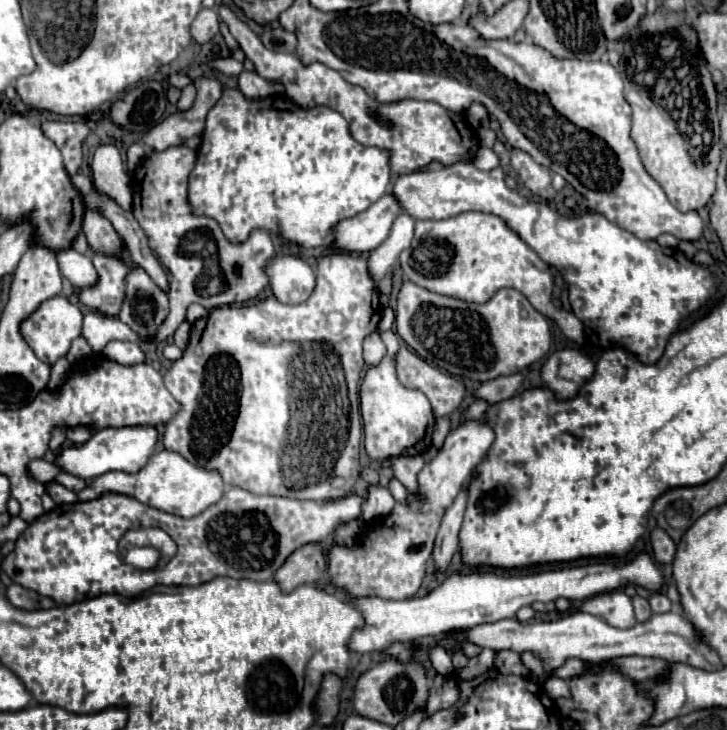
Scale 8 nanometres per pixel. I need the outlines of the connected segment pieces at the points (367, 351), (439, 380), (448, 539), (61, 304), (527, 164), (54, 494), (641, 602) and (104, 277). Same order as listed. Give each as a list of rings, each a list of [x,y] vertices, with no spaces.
[[[375,330],[373,334],[369,334],[363,342],[363,360],[367,366],[377,366],[383,358],[385,358],[387,350],[385,350],[385,344],[379,336],[379,332]]]
[[[407,346],[399,348],[395,364],[399,382],[403,386],[421,390],[429,398],[435,418],[449,416],[461,404],[465,396],[465,386],[459,380],[445,376],[437,368],[429,366]]]
[[[461,490],[459,496],[455,498],[453,506],[445,512],[445,516],[441,520],[441,528],[437,532],[435,550],[433,550],[433,566],[437,572],[447,570],[453,554],[457,552],[457,534],[459,534],[459,528],[463,522],[465,502],[467,502],[467,492]]]
[[[55,296],[55,298],[49,298],[47,302],[43,302],[43,306],[39,306],[39,310],[35,310],[35,314],[31,314],[31,318],[27,318],[27,322],[23,322],[23,326],[21,326],[21,334],[27,340],[27,344],[33,348],[35,356],[49,366],[53,366],[59,358],[63,358],[67,354],[71,342],[77,336],[81,336],[81,330],[83,330],[81,310],[73,304],[69,304],[69,300],[63,296]]]
[[[511,148],[511,168],[519,174],[519,180],[525,188],[529,188],[537,198],[553,200],[555,190],[551,186],[551,170],[539,166],[527,152]]]
[[[49,482],[49,494],[55,504],[73,504],[77,500],[73,490],[67,490],[65,486],[55,484],[55,482]]]
[[[633,596],[633,606],[635,606],[635,614],[637,614],[637,622],[643,622],[651,616],[651,610],[649,610],[649,604],[645,598],[641,596]]]
[[[79,232],[71,248],[79,254],[87,254],[97,270],[97,282],[79,290],[79,302],[105,316],[117,316],[125,298],[125,280],[131,268],[121,256],[105,256],[101,252],[93,252],[83,232]]]

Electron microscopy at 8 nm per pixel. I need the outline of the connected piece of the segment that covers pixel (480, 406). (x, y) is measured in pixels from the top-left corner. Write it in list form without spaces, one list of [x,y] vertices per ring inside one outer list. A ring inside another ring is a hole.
[[[475,400],[475,402],[469,404],[467,410],[463,412],[463,420],[479,420],[479,418],[483,418],[485,410],[487,410],[487,402]]]

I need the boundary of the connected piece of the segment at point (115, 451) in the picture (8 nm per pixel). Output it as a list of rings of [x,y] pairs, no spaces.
[[[125,426],[125,428],[103,428],[95,432],[85,444],[73,444],[67,448],[61,448],[61,452],[55,458],[55,464],[73,476],[79,476],[83,480],[87,478],[97,478],[105,472],[125,472],[133,474],[137,472],[147,458],[153,454],[157,444],[157,428],[153,426]]]

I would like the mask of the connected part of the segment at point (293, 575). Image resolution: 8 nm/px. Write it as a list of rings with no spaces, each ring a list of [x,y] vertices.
[[[307,544],[295,550],[273,574],[281,592],[291,592],[303,584],[315,584],[327,568],[327,558],[319,544]]]

